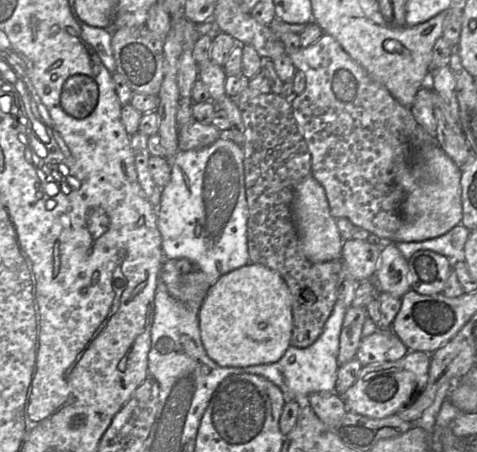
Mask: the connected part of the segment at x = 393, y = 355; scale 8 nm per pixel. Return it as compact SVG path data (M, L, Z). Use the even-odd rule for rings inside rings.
M385 329L362 338L356 358L362 366L366 366L400 360L408 352L409 349L398 336L391 329Z

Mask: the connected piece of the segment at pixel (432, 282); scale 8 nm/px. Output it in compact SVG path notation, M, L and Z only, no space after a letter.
M418 250L408 260L410 287L421 295L442 293L452 269L447 257L431 250Z

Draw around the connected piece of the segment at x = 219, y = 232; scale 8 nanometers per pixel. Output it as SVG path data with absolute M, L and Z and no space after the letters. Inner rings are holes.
M226 135L207 147L176 152L171 179L156 209L164 261L185 258L195 262L210 278L210 287L220 276L250 263L243 150Z

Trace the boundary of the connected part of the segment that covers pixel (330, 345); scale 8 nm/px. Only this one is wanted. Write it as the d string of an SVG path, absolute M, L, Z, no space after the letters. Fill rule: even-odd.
M337 300L334 309L325 323L324 330L320 337L309 347L306 348L297 348L292 345L288 347L284 355L275 363L271 364L260 364L259 366L246 366L241 367L239 373L230 373L227 374L225 378L233 374L242 374L249 373L262 376L269 381L277 385L285 396L286 402L289 400L296 400L301 402L304 399L307 399L308 395L314 392L335 392L336 381L337 381L337 372L338 372L338 353L339 353L339 337L342 329L343 320L346 314L348 307L344 305L343 301Z

